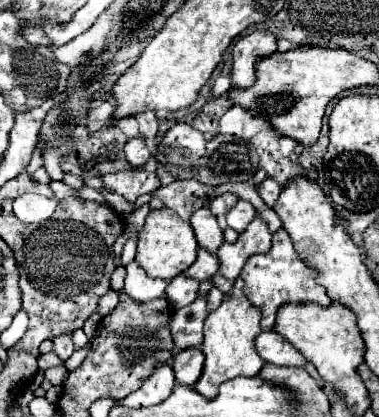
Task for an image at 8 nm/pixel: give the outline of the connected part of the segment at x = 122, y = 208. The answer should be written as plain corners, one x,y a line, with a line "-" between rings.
101,188
99,191
104,198
106,198
106,202
110,202
110,206
112,206
118,214
122,214
122,216
132,214
132,210
134,210
134,204
132,204
132,202
126,202
123,196
108,192
105,188

